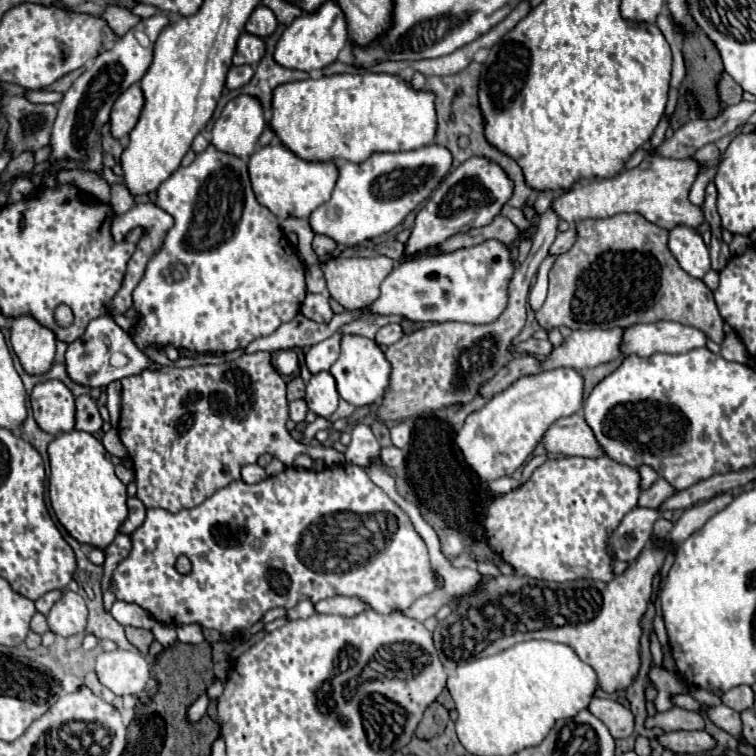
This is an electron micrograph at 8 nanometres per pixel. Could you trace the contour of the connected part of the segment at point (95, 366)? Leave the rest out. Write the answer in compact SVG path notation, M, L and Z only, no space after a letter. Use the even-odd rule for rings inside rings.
M110 315L92 319L88 323L88 327L86 327L86 333L80 339L76 339L74 343L68 345L66 367L68 367L68 375L76 383L90 385L90 387L106 387L108 383L112 383L116 379L124 379L124 377L132 375L132 373L140 373L140 369L160 369L160 365L156 365L154 361L150 361L134 345L134 341L114 323L114 319ZM114 355L120 355L120 363L118 365L112 363Z

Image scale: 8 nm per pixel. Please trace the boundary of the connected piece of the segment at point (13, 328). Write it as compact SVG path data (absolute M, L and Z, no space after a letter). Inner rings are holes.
M30 315L16 317L10 323L10 343L28 375L44 375L54 363L56 339L50 329L36 325Z

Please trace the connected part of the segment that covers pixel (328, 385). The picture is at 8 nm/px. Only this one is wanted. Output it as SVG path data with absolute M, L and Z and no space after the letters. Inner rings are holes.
M320 371L306 383L306 403L320 417L330 417L338 407L338 389L330 371Z

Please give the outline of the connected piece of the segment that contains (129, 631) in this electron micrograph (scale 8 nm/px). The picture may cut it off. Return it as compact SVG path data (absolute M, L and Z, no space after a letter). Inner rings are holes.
M126 627L126 637L128 637L128 641L130 641L134 647L138 647L144 655L148 653L150 643L154 641L152 631L148 631L148 629L138 629L138 627Z

